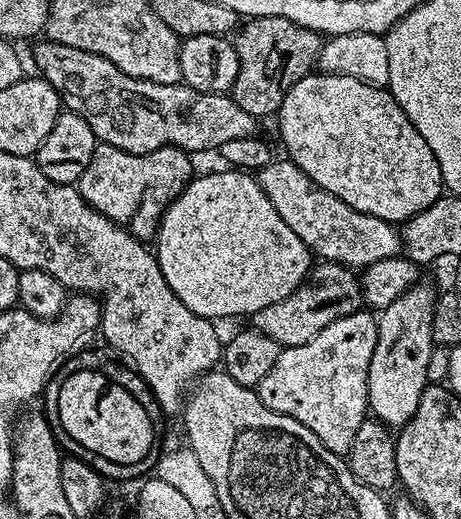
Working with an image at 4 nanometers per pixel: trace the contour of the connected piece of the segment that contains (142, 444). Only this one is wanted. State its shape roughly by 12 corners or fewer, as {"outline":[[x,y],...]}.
{"outline":[[100,369],[61,378],[58,417],[106,461],[144,463],[154,428]]}

